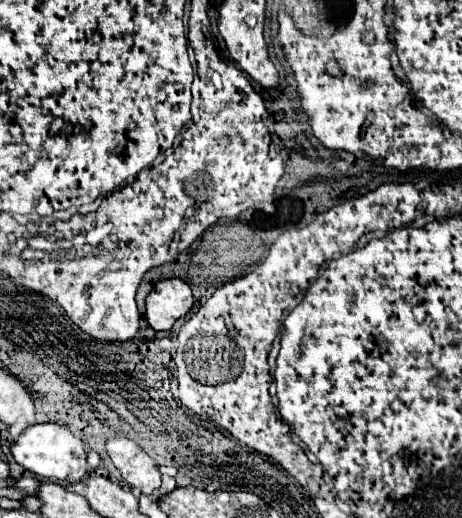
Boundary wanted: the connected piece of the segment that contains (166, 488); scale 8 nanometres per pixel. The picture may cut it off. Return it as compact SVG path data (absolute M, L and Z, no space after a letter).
M162 475L161 486L153 492L153 495L160 499L162 496L172 492L176 487L177 484L173 477Z

